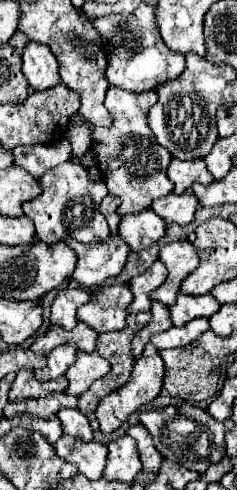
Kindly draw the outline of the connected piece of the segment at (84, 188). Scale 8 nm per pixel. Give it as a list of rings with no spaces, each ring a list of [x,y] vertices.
[[[66,161],[62,165],[52,167],[40,177],[42,193],[36,199],[30,199],[22,205],[24,215],[30,217],[36,225],[36,239],[52,245],[66,237],[72,237],[80,243],[102,243],[110,237],[110,229],[106,219],[102,217],[98,205],[106,197],[106,185],[94,183],[88,179],[86,169],[80,163]]]

